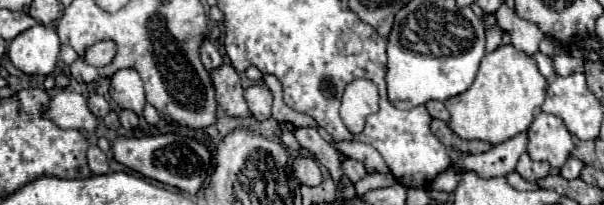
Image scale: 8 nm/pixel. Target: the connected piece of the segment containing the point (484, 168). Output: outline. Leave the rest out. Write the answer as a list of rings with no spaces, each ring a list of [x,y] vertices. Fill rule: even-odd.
[[[527,130],[519,136],[515,136],[509,142],[503,142],[499,146],[493,146],[489,152],[483,154],[463,154],[455,160],[455,166],[461,168],[461,172],[477,172],[479,176],[491,178],[491,176],[505,176],[515,170],[519,156],[527,148]]]

